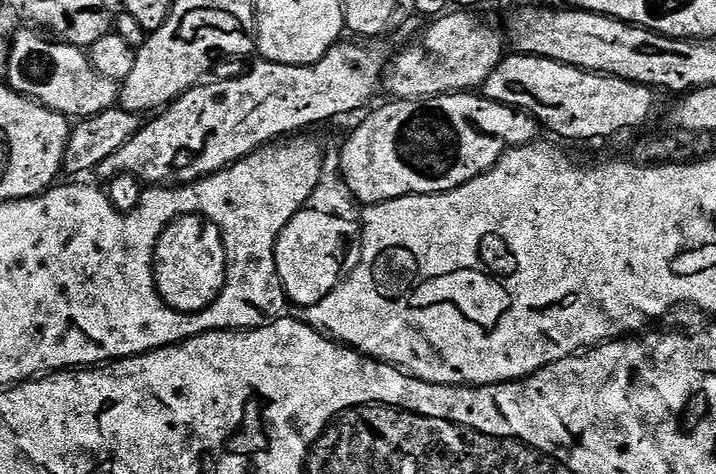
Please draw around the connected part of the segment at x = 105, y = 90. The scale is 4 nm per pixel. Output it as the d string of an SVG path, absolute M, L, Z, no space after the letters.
M20 32L11 37L12 49L6 77L8 87L69 118L93 116L117 107L121 81L98 74L85 49L55 39L47 40L39 36L44 34L36 32Z

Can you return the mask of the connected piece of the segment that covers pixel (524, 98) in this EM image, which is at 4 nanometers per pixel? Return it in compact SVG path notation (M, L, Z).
M508 54L486 78L482 95L499 104L521 108L564 140L600 140L627 128L642 127L656 104L657 93L647 84L587 72L541 56Z

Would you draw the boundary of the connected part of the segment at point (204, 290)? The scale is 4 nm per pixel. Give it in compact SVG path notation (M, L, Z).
M196 215L176 217L164 228L155 246L153 272L160 297L180 313L209 308L224 289L228 253L216 224Z

